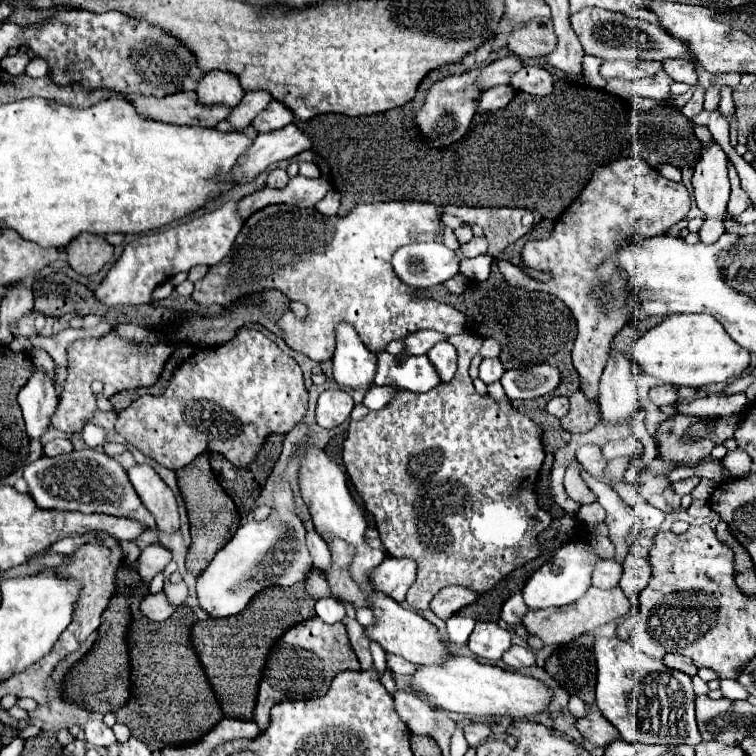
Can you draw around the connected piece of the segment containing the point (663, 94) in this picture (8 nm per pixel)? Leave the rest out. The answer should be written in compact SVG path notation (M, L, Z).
M660 70L654 78L642 78L636 82L630 80L620 80L620 78L612 78L608 80L608 90L620 96L634 96L634 98L652 98L656 102L668 100L670 98L670 86L672 86L672 78Z

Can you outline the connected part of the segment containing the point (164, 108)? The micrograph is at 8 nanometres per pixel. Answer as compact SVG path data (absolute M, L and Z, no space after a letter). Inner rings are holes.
M180 92L172 96L128 96L128 102L142 118L158 120L178 126L204 126L214 128L224 116L230 114L226 106L200 106L194 92Z

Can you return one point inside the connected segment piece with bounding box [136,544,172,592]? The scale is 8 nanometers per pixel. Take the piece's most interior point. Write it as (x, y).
(154, 558)

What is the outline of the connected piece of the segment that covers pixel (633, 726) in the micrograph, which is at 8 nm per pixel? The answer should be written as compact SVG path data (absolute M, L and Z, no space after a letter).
M596 638L592 652L596 656L598 684L596 706L608 722L620 732L620 738L632 744L690 744L702 742L694 720L692 678L680 670L668 668L662 660L636 652L620 638Z

